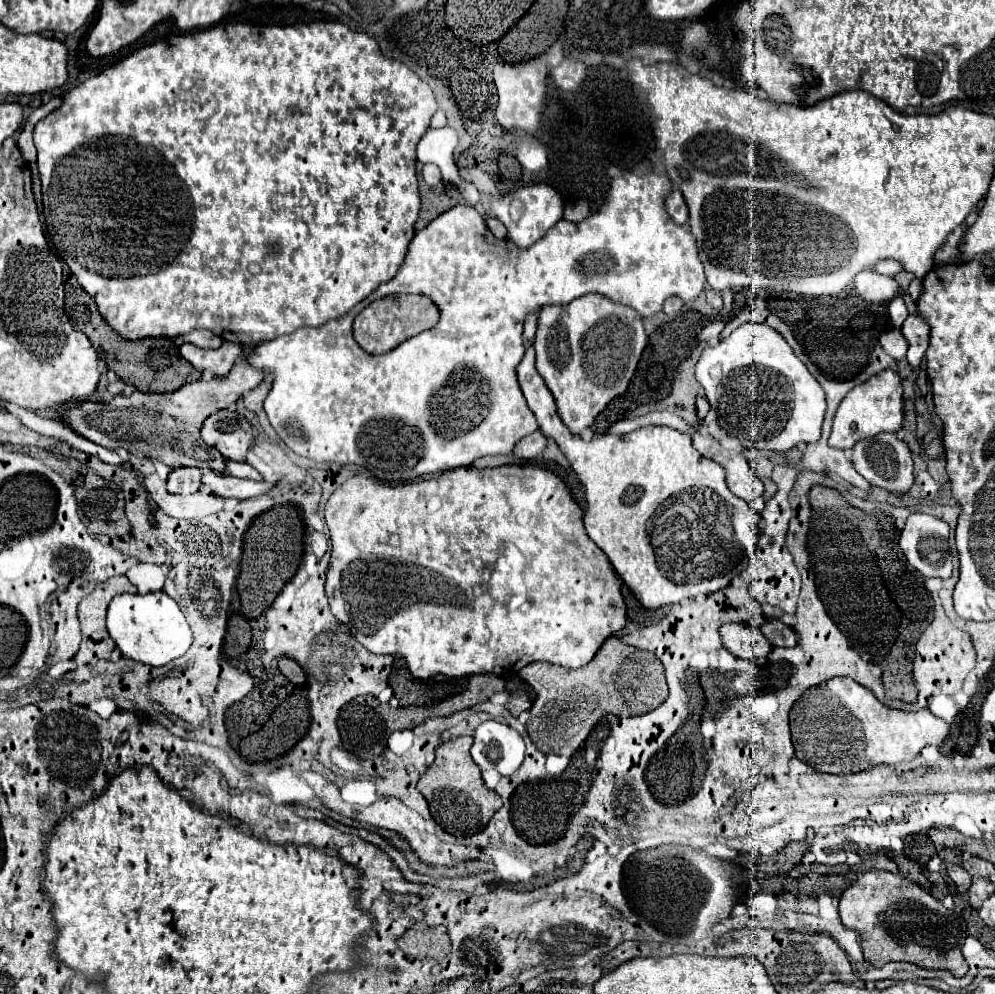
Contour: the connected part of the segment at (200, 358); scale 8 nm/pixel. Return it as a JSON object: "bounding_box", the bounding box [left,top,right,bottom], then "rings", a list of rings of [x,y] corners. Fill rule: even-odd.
{"bounding_box":[180,341,242,377],"rings":[[[224,341],[218,349],[200,349],[192,343],[184,343],[180,347],[180,355],[198,371],[210,373],[214,377],[226,377],[242,355],[242,345]]]}

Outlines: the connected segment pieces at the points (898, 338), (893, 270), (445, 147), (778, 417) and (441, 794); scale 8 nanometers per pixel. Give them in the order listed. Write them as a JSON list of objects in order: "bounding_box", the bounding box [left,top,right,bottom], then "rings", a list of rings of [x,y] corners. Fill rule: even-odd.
[{"bounding_box":[880,329,908,361],"rings":[[[892,329],[892,331],[888,331],[888,333],[882,333],[882,335],[880,335],[880,345],[882,345],[882,349],[884,349],[890,357],[894,357],[896,361],[900,361],[900,359],[906,357],[908,343],[906,343],[906,339],[902,337],[902,333],[900,333],[898,329]]]},{"bounding_box":[874,261,902,275],"rings":[[[880,261],[874,269],[878,273],[882,273],[882,275],[896,275],[898,271],[902,271],[902,267],[900,267],[898,261]]]},{"bounding_box":[418,127,462,185],"rings":[[[452,127],[428,129],[418,143],[418,159],[422,163],[434,163],[440,167],[444,181],[460,185],[462,175],[454,161],[454,149],[458,147],[458,133]],[[432,159],[432,161],[430,161]]]},{"bounding_box":[696,323,826,451],"rings":[[[744,323],[726,339],[706,347],[696,365],[696,379],[704,387],[706,397],[718,411],[720,425],[728,435],[738,437],[746,447],[788,451],[798,443],[814,443],[820,439],[820,429],[826,411],[826,397],[820,383],[808,373],[808,367],[792,353],[792,347],[780,333],[762,323]]]},{"bounding_box":[418,735,500,835],"rings":[[[464,735],[442,743],[436,749],[436,761],[418,781],[418,791],[426,797],[432,817],[452,835],[472,835],[484,829],[490,817],[500,809],[500,795],[484,785],[480,769],[472,761],[472,741],[472,737]]]}]

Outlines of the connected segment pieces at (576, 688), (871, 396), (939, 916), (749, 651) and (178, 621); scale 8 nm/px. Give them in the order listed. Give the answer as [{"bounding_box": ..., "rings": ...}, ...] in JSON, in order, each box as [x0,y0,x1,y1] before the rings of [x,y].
[{"bounding_box":[520,635,668,757],"rings":[[[614,635],[604,641],[596,657],[586,667],[566,669],[552,663],[530,663],[520,671],[520,677],[538,693],[526,721],[532,743],[542,753],[556,753],[564,757],[574,755],[580,741],[590,735],[602,715],[642,715],[658,707],[668,695],[664,667],[658,657],[650,651],[628,647]]]},{"bounding_box":[828,369,902,449],"rings":[[[884,369],[878,375],[870,377],[866,383],[854,387],[848,395],[852,399],[852,403],[844,409],[844,399],[836,411],[834,417],[834,429],[832,435],[828,439],[828,443],[832,447],[838,449],[850,449],[856,441],[866,439],[866,437],[874,437],[882,431],[898,431],[902,425],[902,385],[900,385],[900,377],[896,371],[892,369]]]},{"bounding_box":[840,869,968,977],"rings":[[[876,869],[862,873],[858,877],[858,881],[842,893],[840,917],[846,927],[856,929],[860,933],[864,959],[876,967],[882,967],[888,961],[910,961],[910,963],[916,963],[926,969],[948,969],[956,977],[962,977],[968,973],[968,963],[962,957],[962,943],[968,937],[966,921],[962,917],[958,919],[958,915],[954,911],[948,911],[940,899],[932,897],[920,885],[916,885],[910,879],[900,877],[898,873],[876,871]]]},{"bounding_box":[720,623,772,663],"rings":[[[724,623],[720,625],[720,637],[724,647],[742,659],[748,659],[752,663],[760,663],[766,659],[772,645],[768,639],[760,633],[760,629],[754,629],[744,623]]]},{"bounding_box":[108,591,192,667],"rings":[[[164,591],[148,595],[116,595],[108,607],[108,633],[116,641],[116,647],[122,651],[124,657],[154,667],[162,667],[168,661],[184,655],[192,645],[192,631],[178,603]]]}]

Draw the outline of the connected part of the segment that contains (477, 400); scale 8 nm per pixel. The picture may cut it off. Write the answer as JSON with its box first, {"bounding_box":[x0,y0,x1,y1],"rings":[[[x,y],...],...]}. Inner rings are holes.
{"bounding_box":[244,173,706,483],"rings":[[[624,173],[624,175],[612,181],[612,187],[608,191],[608,199],[606,199],[606,203],[602,205],[600,211],[596,211],[594,215],[590,215],[588,219],[584,219],[580,223],[570,223],[566,219],[558,221],[540,241],[536,241],[536,245],[530,245],[528,249],[520,249],[518,245],[515,245],[509,239],[496,239],[490,233],[490,229],[486,227],[484,217],[474,207],[456,205],[456,207],[448,209],[446,213],[436,217],[432,223],[428,223],[424,229],[414,233],[414,239],[410,241],[408,253],[404,257],[406,261],[398,269],[396,277],[390,279],[388,283],[382,283],[370,297],[360,301],[344,317],[332,319],[332,321],[324,323],[322,327],[304,327],[304,329],[298,329],[296,333],[282,335],[282,337],[276,337],[272,341],[264,341],[264,343],[256,345],[252,351],[248,351],[244,355],[244,361],[248,361],[252,367],[272,375],[272,389],[270,389],[270,393],[266,397],[266,405],[264,405],[264,411],[270,419],[270,425],[276,429],[276,433],[282,437],[282,441],[292,451],[296,451],[298,455],[308,457],[308,459],[318,461],[318,463],[338,463],[338,465],[352,463],[352,465],[360,465],[360,467],[368,469],[372,475],[376,475],[378,479],[382,479],[386,483],[412,481],[420,475],[430,475],[430,473],[440,473],[440,471],[448,471],[448,469],[456,469],[456,467],[466,467],[474,459],[486,457],[486,455],[506,455],[506,457],[510,457],[514,453],[516,441],[520,441],[522,437],[526,437],[526,435],[530,435],[538,429],[536,417],[532,415],[530,407],[526,405],[526,399],[520,391],[518,375],[516,375],[516,365],[524,357],[522,329],[524,329],[524,321],[526,321],[528,315],[538,313],[544,305],[566,305],[572,299],[578,299],[582,295],[598,293],[598,295],[604,295],[604,297],[612,299],[614,303],[628,305],[628,307],[636,309],[642,317],[650,317],[650,315],[656,315],[662,309],[662,303],[672,295],[678,295],[684,301],[694,301],[702,293],[702,289],[706,285],[706,275],[704,275],[704,265],[698,259],[696,239],[684,227],[676,225],[674,221],[668,221],[668,215],[664,211],[664,197],[668,193],[670,193],[670,181],[664,173],[662,175],[650,173],[650,175],[644,175],[644,177],[638,177],[634,173]],[[396,293],[428,295],[440,309],[438,325],[428,329],[428,331],[418,333],[416,337],[410,337],[408,341],[400,343],[396,349],[392,349],[388,353],[382,353],[382,355],[364,353],[364,349],[360,349],[360,345],[356,345],[356,341],[352,337],[354,317],[360,313],[360,309],[364,309],[374,299],[382,299],[386,295],[396,295]]]}

